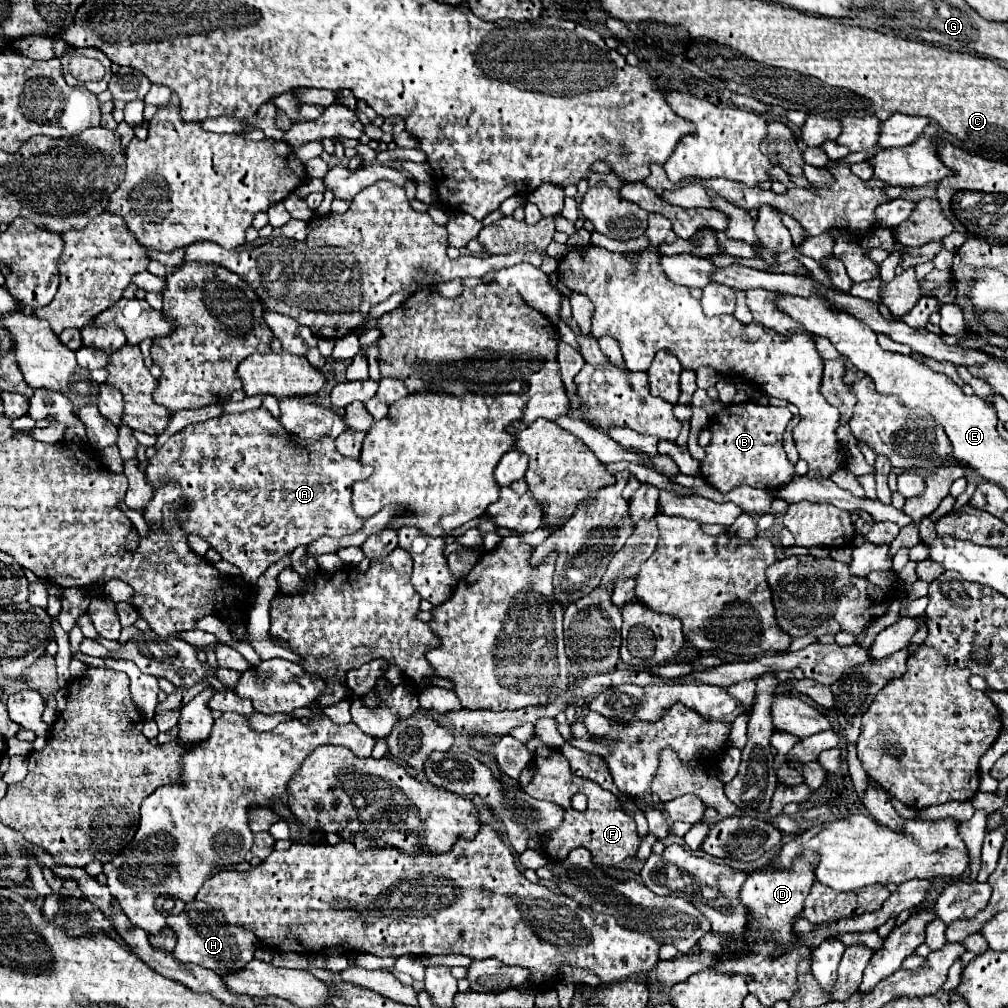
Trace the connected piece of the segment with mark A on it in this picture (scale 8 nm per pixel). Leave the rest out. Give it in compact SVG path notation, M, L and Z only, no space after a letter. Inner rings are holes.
M254 409L254 411L246 411L246 413L227 414L224 413L216 419L208 419L204 423L194 423L194 425L188 425L184 427L182 431L174 433L158 451L156 455L148 461L146 465L146 477L152 481L152 483L158 483L160 487L154 491L154 497L152 501L146 505L144 509L144 519L150 527L160 527L164 517L162 517L162 511L166 505L172 505L174 507L174 517L176 517L176 523L180 525L180 529L184 529L186 535L190 533L196 533L200 537L204 537L212 549L216 549L224 561L236 565L240 571L242 571L242 577L246 583L256 583L258 577L264 573L264 565L272 565L276 561L280 561L284 555L292 553L296 547L300 545L308 545L312 543L316 537L320 535L330 535L330 537L344 537L348 533L356 533L360 527L362 527L362 519L354 513L352 509L352 485L356 479L364 479L364 477L370 476L374 469L368 465L362 465L359 459L346 459L344 455L340 455L334 447L334 439L332 437L322 437L318 441L304 441L300 437L296 437L294 433L288 433L282 429L282 425L278 423L278 419L268 411L268 409ZM178 499L184 499L184 505L176 505Z

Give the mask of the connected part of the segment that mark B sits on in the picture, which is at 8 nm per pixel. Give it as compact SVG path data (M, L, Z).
M754 401L740 405L732 403L722 413L712 415L708 423L712 439L706 445L706 457L700 463L702 479L720 493L728 493L740 485L758 487L764 491L786 485L792 475L792 463L786 459L782 435L790 419L792 413L788 407L756 405Z

